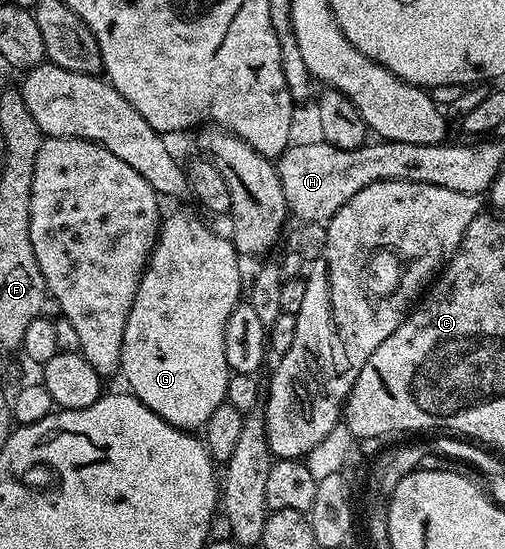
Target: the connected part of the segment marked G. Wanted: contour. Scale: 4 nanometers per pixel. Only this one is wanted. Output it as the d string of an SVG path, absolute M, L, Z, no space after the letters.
M179 209L168 217L166 214L125 323L121 377L127 380L126 388L145 403L149 411L161 415L165 423L178 429L202 430L209 415L213 415L213 411L217 411L217 407L227 399L227 384L232 370L227 368L225 327L229 323L229 315L233 315L236 305L240 304L239 292L244 292L245 281L243 285L243 277L239 274L240 254L224 234L223 237L187 209Z

